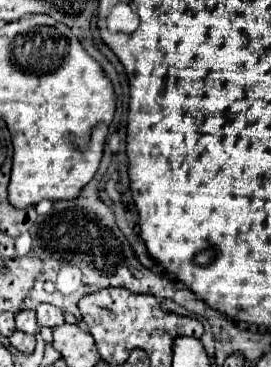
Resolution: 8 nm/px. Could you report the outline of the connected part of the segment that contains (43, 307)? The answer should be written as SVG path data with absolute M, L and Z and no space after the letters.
M39 304L37 306L37 322L39 322L39 326L53 328L53 326L65 322L65 314L63 314L63 310L59 310L53 304Z

